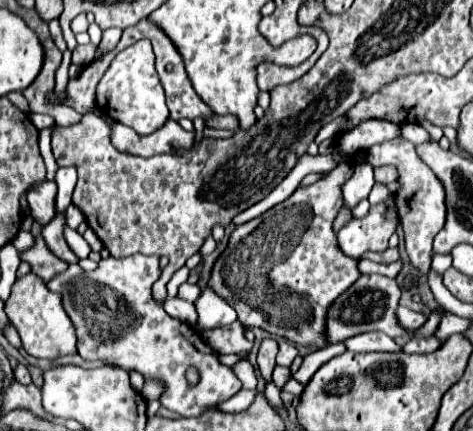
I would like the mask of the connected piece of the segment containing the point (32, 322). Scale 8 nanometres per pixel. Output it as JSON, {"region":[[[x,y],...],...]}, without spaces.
{"region":[[[28,273],[14,283],[12,295],[6,301],[4,311],[6,311],[8,319],[12,321],[12,325],[18,329],[22,345],[28,355],[32,355],[36,359],[56,359],[62,355],[76,353],[74,325],[68,319],[66,311],[62,309],[60,295],[48,291],[46,283],[40,277],[36,277],[34,273]]]}

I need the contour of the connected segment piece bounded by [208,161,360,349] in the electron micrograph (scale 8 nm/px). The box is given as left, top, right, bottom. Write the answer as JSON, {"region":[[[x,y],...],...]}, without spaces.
{"region":[[[352,161],[340,163],[326,179],[298,187],[284,203],[230,233],[228,247],[212,267],[208,287],[228,301],[244,327],[260,327],[306,347],[326,347],[326,311],[360,277],[356,261],[342,255],[332,231],[332,221],[344,203],[340,187],[352,171]]]}

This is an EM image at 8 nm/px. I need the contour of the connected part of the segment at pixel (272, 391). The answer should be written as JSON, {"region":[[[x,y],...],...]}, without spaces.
{"region":[[[268,381],[268,383],[266,383],[266,399],[272,403],[274,409],[280,409],[280,407],[282,407],[280,389],[274,385],[274,381]]]}

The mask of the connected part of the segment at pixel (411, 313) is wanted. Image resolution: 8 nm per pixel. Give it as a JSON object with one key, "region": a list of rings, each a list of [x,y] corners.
{"region":[[[398,307],[398,321],[404,329],[414,331],[428,321],[428,315],[424,315],[420,311],[414,311],[414,309],[408,309],[408,307]]]}

